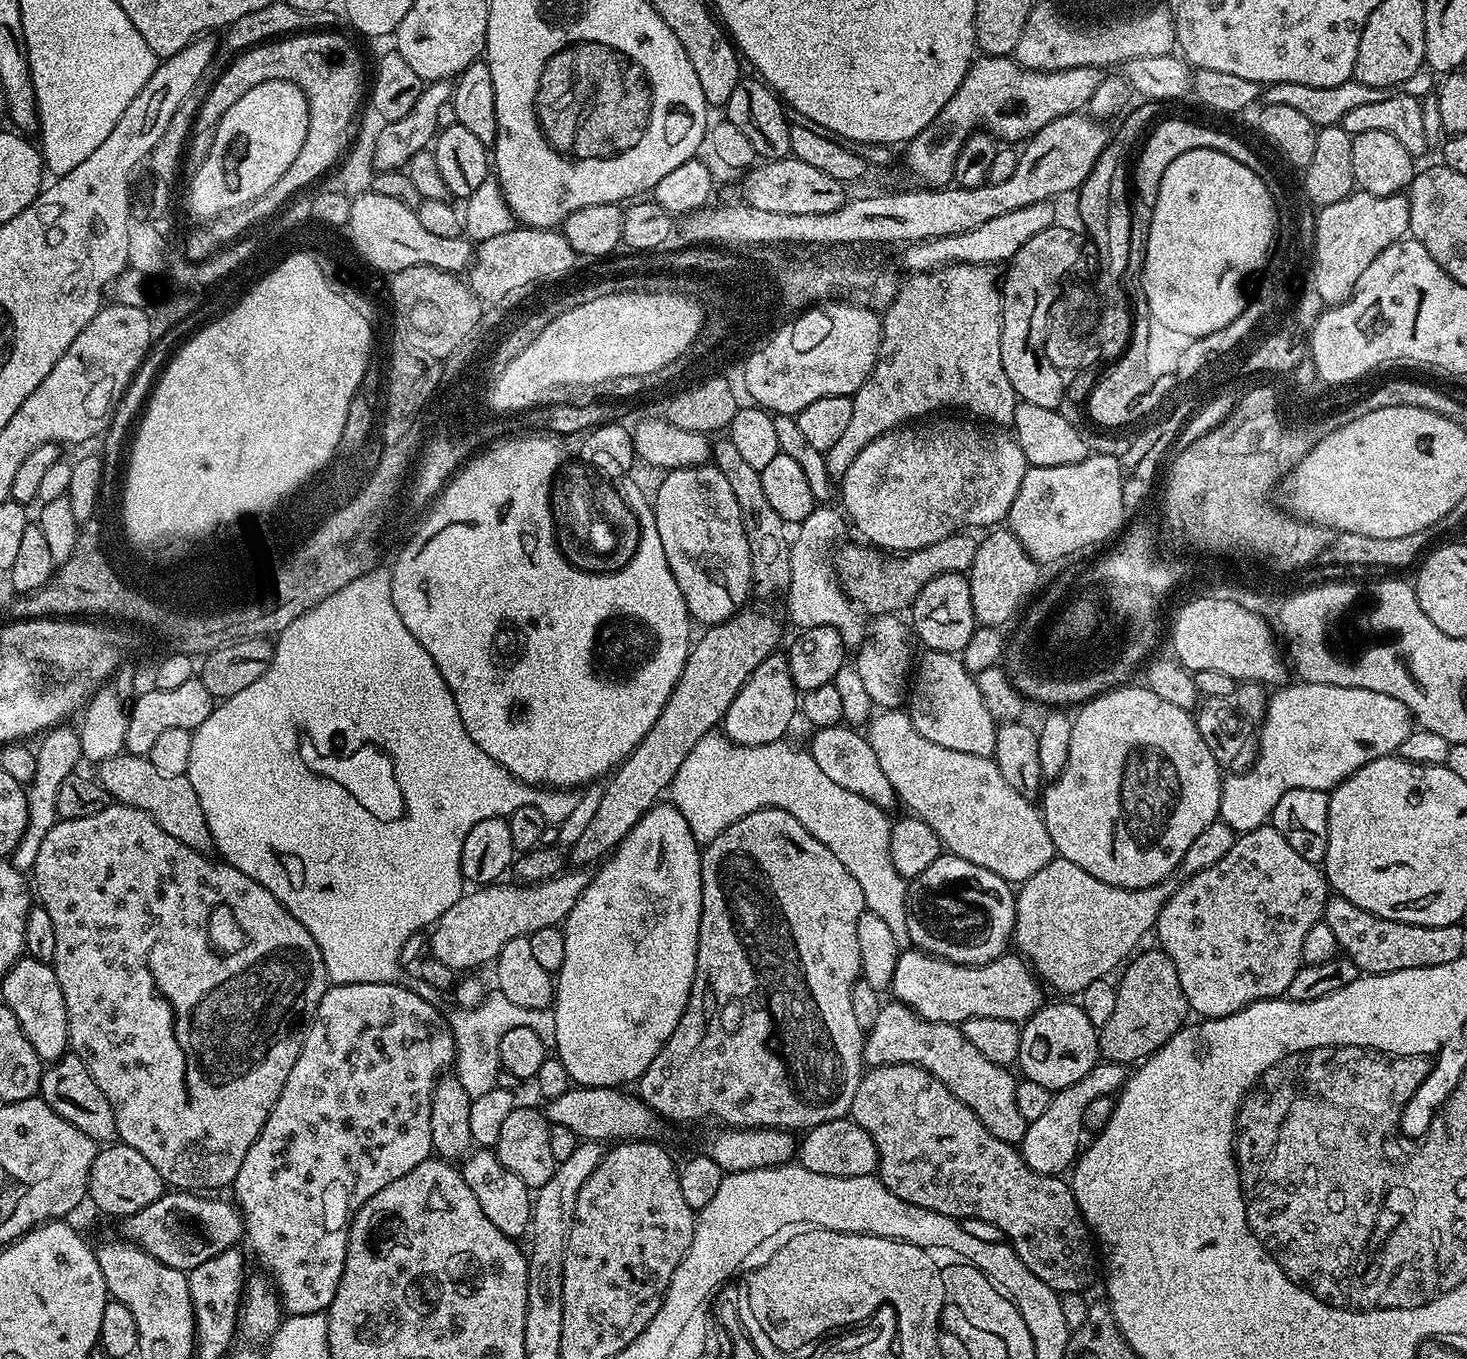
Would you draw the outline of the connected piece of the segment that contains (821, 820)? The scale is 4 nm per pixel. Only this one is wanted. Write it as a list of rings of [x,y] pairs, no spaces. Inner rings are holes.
[[[723,731],[707,732],[694,746],[694,750],[686,754],[686,762],[678,766],[678,774],[674,774],[670,789],[671,795],[676,795],[674,807],[682,814],[682,818],[686,818],[697,844],[701,846],[706,846],[714,838],[718,838],[722,830],[746,818],[746,814],[754,814],[763,808],[777,808],[786,810],[786,814],[794,814],[794,818],[798,818],[798,822],[802,822],[802,826],[806,826],[806,830],[810,830],[810,834],[814,834],[814,838],[818,838],[818,842],[822,842],[826,850],[830,850],[830,854],[834,854],[834,858],[838,858],[838,862],[842,862],[842,866],[850,870],[854,882],[858,882],[862,890],[865,909],[878,914],[878,918],[882,918],[882,922],[886,922],[886,927],[894,934],[894,942],[898,942],[901,950],[907,949],[910,944],[906,930],[908,884],[890,862],[892,820],[889,813],[874,802],[852,794],[826,778],[808,750],[803,747],[795,748],[788,743],[779,740],[773,744],[746,746],[735,744]]]

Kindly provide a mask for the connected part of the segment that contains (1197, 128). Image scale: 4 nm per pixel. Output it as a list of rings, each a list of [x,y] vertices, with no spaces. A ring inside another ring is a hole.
[[[1161,119],[1147,133],[1146,139],[1139,149],[1139,152],[1141,151],[1140,157],[1138,157],[1138,152],[1134,160],[1134,167],[1130,172],[1130,184],[1134,189],[1135,199],[1146,202],[1146,206],[1152,208],[1158,202],[1158,190],[1162,186],[1162,174],[1166,174],[1170,162],[1174,162],[1174,158],[1179,158],[1181,154],[1186,154],[1190,150],[1206,150],[1209,148],[1242,162],[1246,167],[1250,164],[1256,164],[1256,160],[1252,160],[1252,156],[1248,156],[1248,152],[1244,152],[1245,141],[1243,139],[1235,140],[1228,132],[1219,132],[1216,128],[1207,128],[1204,124],[1195,124],[1192,120],[1163,120]]]

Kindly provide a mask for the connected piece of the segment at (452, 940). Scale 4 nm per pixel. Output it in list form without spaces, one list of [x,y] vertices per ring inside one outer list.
[[[584,866],[575,867],[574,872],[568,871],[561,871],[550,880],[539,880],[537,884],[497,882],[465,891],[431,929],[431,959],[442,962],[442,966],[450,966],[457,974],[464,974],[467,968],[491,965],[510,938],[529,937],[534,930],[563,925],[570,910],[574,910],[574,902],[582,898],[593,878],[593,873]]]

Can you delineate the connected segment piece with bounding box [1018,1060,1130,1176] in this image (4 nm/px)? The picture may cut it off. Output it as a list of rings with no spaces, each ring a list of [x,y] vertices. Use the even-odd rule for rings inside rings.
[[[1104,1060],[1095,1064],[1090,1074],[1086,1074],[1086,1078],[1078,1078],[1074,1086],[1066,1086],[1059,1092],[1054,1092],[1049,1108],[1040,1117],[1028,1121],[1026,1134],[1018,1145],[1026,1166],[1030,1166],[1030,1170],[1038,1170],[1038,1174],[1047,1176],[1067,1173],[1075,1165],[1082,1148],[1080,1132],[1085,1131],[1086,1106],[1090,1106],[1090,1102],[1094,1102],[1094,1098],[1099,1096],[1115,1097],[1124,1087],[1129,1075],[1129,1069],[1125,1065],[1116,1064],[1113,1060]]]

